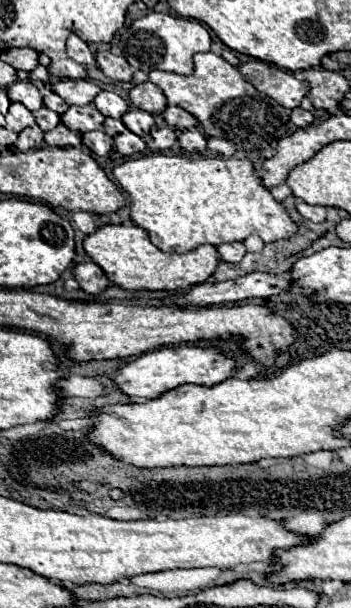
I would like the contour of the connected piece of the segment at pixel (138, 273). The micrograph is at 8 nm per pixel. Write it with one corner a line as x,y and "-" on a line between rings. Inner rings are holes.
105,225
83,241
87,255
107,273
109,281
127,291
187,291
205,283
219,265
213,245
201,245
189,253
163,253
151,241
145,229
137,225

